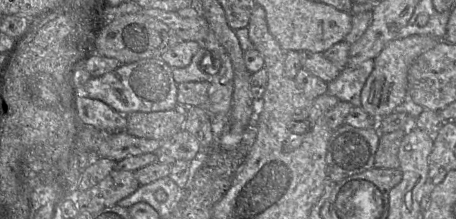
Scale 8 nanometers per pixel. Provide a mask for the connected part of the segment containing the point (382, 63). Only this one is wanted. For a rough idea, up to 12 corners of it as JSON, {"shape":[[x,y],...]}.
{"shape":[[438,39],[390,41],[373,59],[360,107],[374,120],[408,96],[407,75]]}

